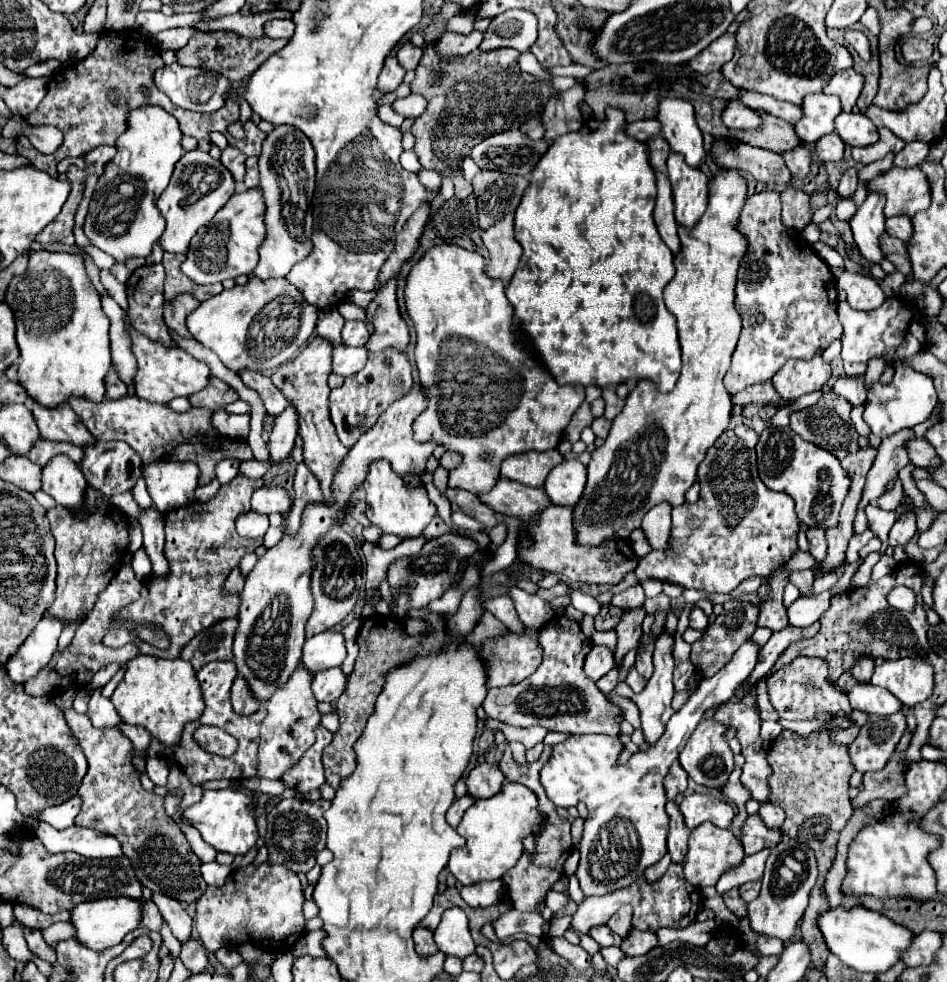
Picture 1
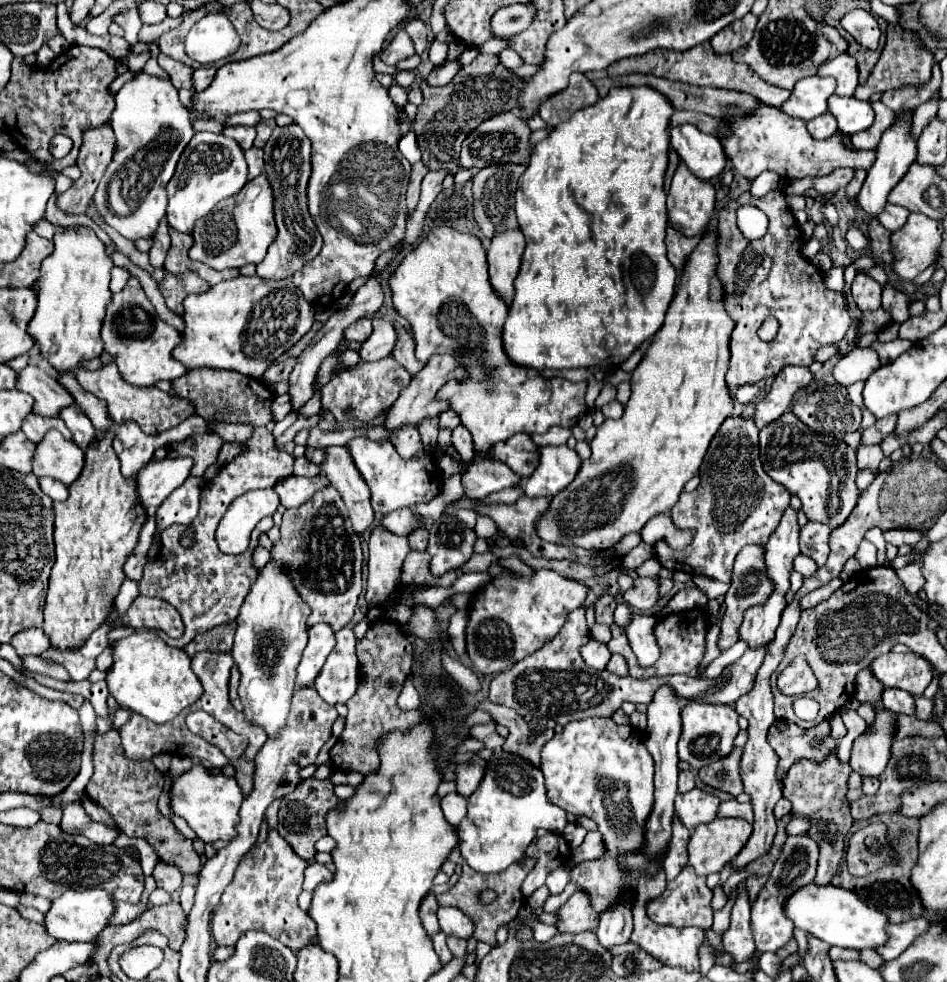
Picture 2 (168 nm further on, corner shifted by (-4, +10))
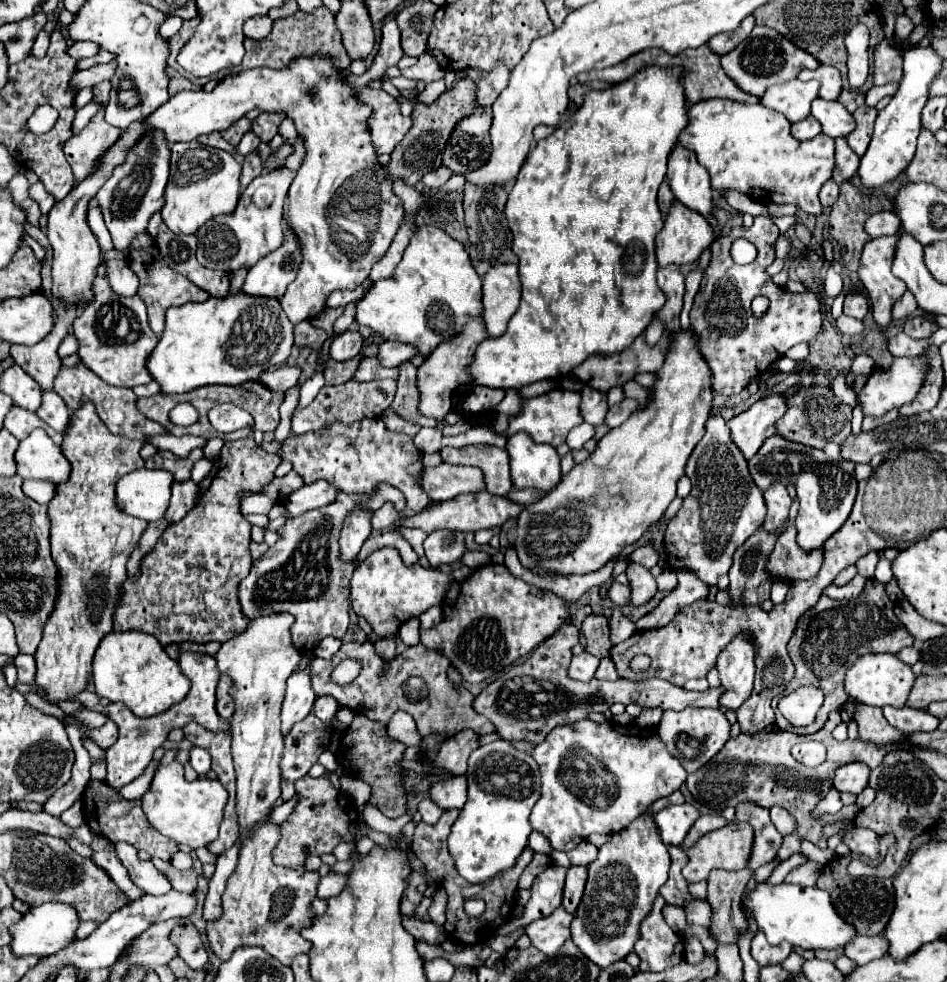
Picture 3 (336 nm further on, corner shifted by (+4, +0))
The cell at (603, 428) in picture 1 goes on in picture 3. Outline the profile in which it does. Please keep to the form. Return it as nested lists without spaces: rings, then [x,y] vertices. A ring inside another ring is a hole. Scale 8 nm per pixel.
[[[623,399],[621,403],[609,407],[607,415],[605,415],[605,425],[607,427],[619,427],[637,407],[637,401],[635,399]]]

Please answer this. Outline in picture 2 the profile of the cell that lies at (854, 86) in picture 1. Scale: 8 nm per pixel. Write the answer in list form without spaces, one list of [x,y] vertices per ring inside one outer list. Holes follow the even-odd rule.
[[[843,53],[817,69],[817,75],[831,75],[837,79],[837,95],[853,95],[857,87],[857,63],[851,55]]]

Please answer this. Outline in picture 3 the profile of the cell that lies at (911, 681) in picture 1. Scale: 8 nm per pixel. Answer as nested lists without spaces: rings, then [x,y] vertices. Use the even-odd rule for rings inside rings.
[[[883,653],[883,655],[865,655],[855,661],[855,665],[847,671],[845,677],[845,691],[849,693],[851,699],[857,699],[865,705],[875,705],[875,707],[903,707],[907,703],[907,695],[911,693],[911,687],[915,683],[915,675],[909,665],[897,659],[897,655]]]

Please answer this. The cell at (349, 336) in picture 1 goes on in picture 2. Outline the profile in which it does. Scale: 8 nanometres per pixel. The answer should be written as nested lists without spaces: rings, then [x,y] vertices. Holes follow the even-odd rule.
[[[359,319],[359,321],[351,323],[351,325],[345,329],[345,339],[347,339],[347,341],[359,341],[359,343],[363,343],[363,341],[369,339],[371,331],[373,331],[373,329],[371,329],[371,321],[369,321],[369,319]]]

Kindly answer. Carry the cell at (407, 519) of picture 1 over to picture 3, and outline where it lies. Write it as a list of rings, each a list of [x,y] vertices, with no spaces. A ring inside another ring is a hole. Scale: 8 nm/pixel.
[[[363,419],[351,425],[335,423],[309,435],[299,435],[295,439],[287,437],[279,455],[293,463],[293,471],[297,471],[307,485],[325,479],[339,491],[371,495],[379,483],[391,483],[391,487],[403,491],[407,507],[415,513],[423,511],[431,501],[421,487],[421,451],[413,445],[409,435],[389,431],[381,419]]]

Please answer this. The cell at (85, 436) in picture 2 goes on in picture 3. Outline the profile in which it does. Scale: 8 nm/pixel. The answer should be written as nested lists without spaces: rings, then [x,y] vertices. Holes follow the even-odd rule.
[[[55,391],[43,393],[43,405],[37,411],[37,415],[61,435],[65,435],[65,429],[69,427],[69,421],[71,421],[71,413],[67,405]]]

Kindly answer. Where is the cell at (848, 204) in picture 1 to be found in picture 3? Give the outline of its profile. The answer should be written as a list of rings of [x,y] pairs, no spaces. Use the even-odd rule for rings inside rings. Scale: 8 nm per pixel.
[[[835,139],[835,171],[833,171],[833,179],[837,185],[851,181],[857,175],[857,167],[859,167],[859,157],[851,151],[851,147],[847,145],[847,141]]]

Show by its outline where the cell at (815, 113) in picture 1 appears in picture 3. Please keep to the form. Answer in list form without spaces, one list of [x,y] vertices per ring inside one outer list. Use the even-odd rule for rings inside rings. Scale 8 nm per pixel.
[[[791,79],[789,83],[769,87],[767,93],[761,97],[761,103],[773,111],[783,113],[789,123],[797,123],[809,117],[811,103],[817,97],[819,97],[819,83],[815,81],[803,83],[799,79]]]

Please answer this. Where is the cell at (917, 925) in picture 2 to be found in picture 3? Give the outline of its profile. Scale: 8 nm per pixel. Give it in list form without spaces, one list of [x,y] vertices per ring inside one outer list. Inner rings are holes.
[[[885,935],[857,937],[845,947],[845,955],[855,961],[855,965],[865,965],[869,961],[881,959],[887,955],[887,939]]]

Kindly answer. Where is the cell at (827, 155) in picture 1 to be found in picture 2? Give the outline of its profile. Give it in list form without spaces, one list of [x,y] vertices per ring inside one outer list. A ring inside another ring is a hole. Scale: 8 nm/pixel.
[[[827,111],[811,121],[807,121],[807,131],[815,137],[815,139],[827,139],[837,131],[837,121],[835,117]]]

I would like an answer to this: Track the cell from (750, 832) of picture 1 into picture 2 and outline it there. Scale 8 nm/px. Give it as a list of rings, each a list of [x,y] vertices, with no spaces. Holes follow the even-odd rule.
[[[737,799],[723,801],[723,803],[719,805],[717,817],[741,817],[741,819],[747,819],[749,823],[753,823],[751,805],[749,805],[749,803],[739,803]]]

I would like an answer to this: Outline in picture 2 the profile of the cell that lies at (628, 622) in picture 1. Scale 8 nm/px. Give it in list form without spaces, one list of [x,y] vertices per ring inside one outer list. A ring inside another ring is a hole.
[[[635,577],[633,587],[623,593],[623,599],[635,611],[649,611],[659,601],[659,577]]]

